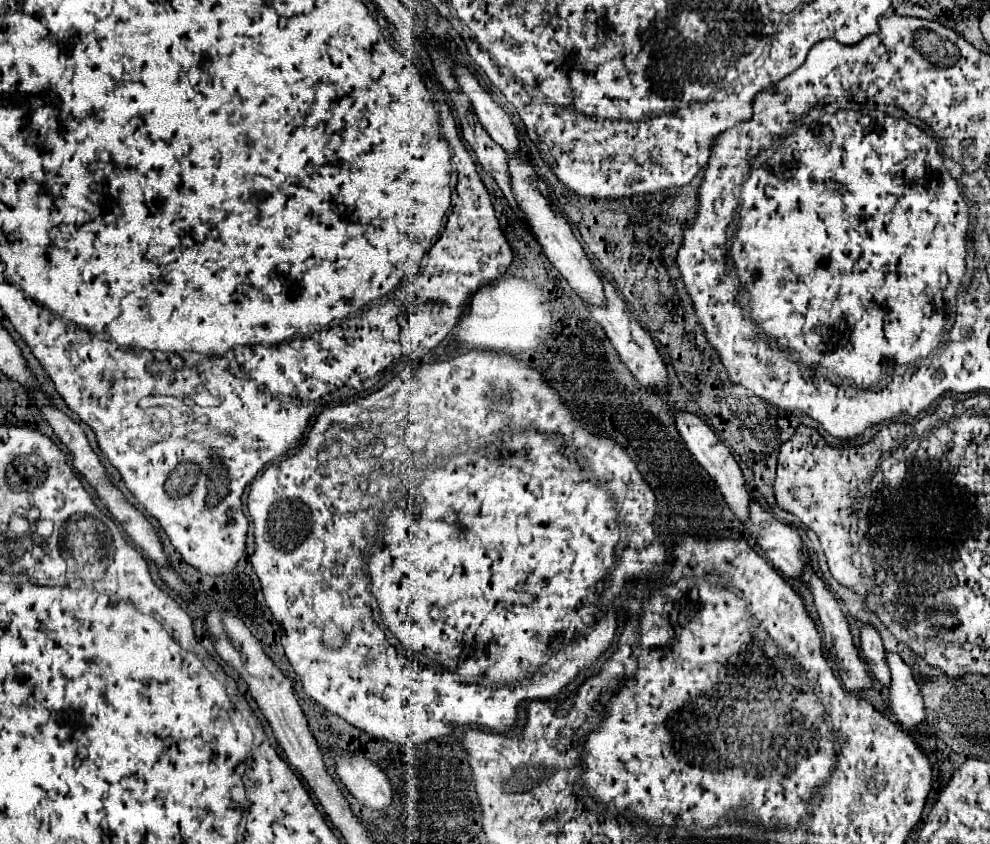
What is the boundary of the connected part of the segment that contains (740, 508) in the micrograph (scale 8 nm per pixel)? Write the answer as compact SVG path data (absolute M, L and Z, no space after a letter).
M676 412L676 426L678 426L678 432L684 438L690 454L710 474L710 478L714 480L716 488L724 496L724 500L730 506L730 510L734 512L734 516L740 522L750 520L750 510L748 510L748 506L750 506L750 490L746 488L746 480L742 476L742 470L740 470L738 462L734 460L734 456L730 454L730 450L726 448L726 444L716 438L716 434L710 430L710 426L706 426L698 416L694 416L690 412Z

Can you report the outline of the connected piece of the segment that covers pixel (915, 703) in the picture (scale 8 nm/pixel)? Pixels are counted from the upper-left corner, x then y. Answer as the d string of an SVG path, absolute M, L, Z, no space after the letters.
M888 654L888 668L892 672L892 686L890 686L892 710L906 728L910 730L918 728L920 724L924 724L926 710L920 688L912 676L912 670L896 654Z

